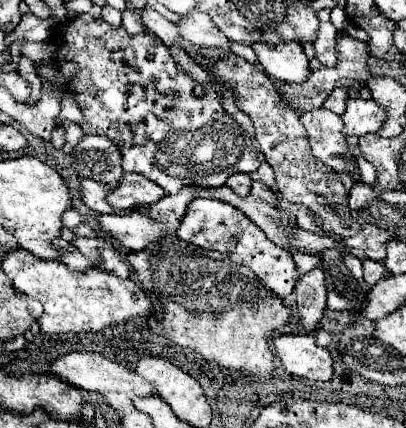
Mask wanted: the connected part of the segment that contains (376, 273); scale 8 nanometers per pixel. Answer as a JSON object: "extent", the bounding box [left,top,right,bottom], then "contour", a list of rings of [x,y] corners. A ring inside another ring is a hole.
{"extent":[364,260,386,286],"contour":[[[364,260],[364,280],[366,280],[370,286],[374,286],[374,284],[384,276],[384,272],[386,272],[384,264],[374,262],[374,260]]]}

